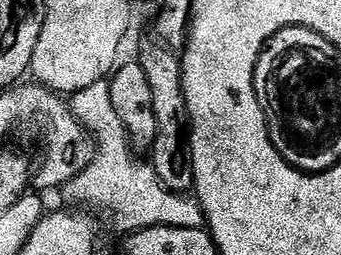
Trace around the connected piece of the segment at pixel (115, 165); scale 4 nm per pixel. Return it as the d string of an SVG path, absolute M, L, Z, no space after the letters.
M107 80L82 87L82 91L71 94L72 114L86 127L86 131L96 141L96 154L86 167L62 193L68 196L72 207L105 213L113 217L124 231L149 229L155 225L169 225L183 229L203 229L206 222L200 202L195 196L170 191L158 179L154 167L134 152L132 138L129 137L122 118L114 107L112 86Z

